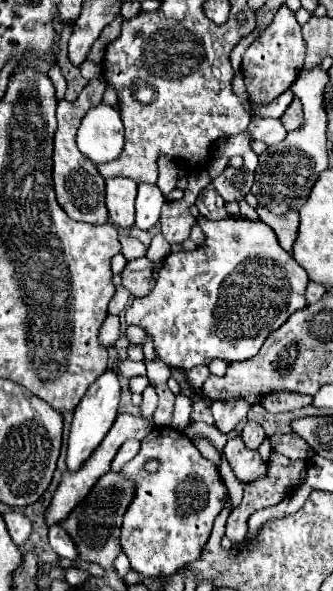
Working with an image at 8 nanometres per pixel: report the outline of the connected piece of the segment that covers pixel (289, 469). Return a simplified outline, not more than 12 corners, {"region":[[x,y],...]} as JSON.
{"region":[[271,454],[267,474],[245,484],[225,536],[239,544],[247,518],[307,480],[307,460]]}

